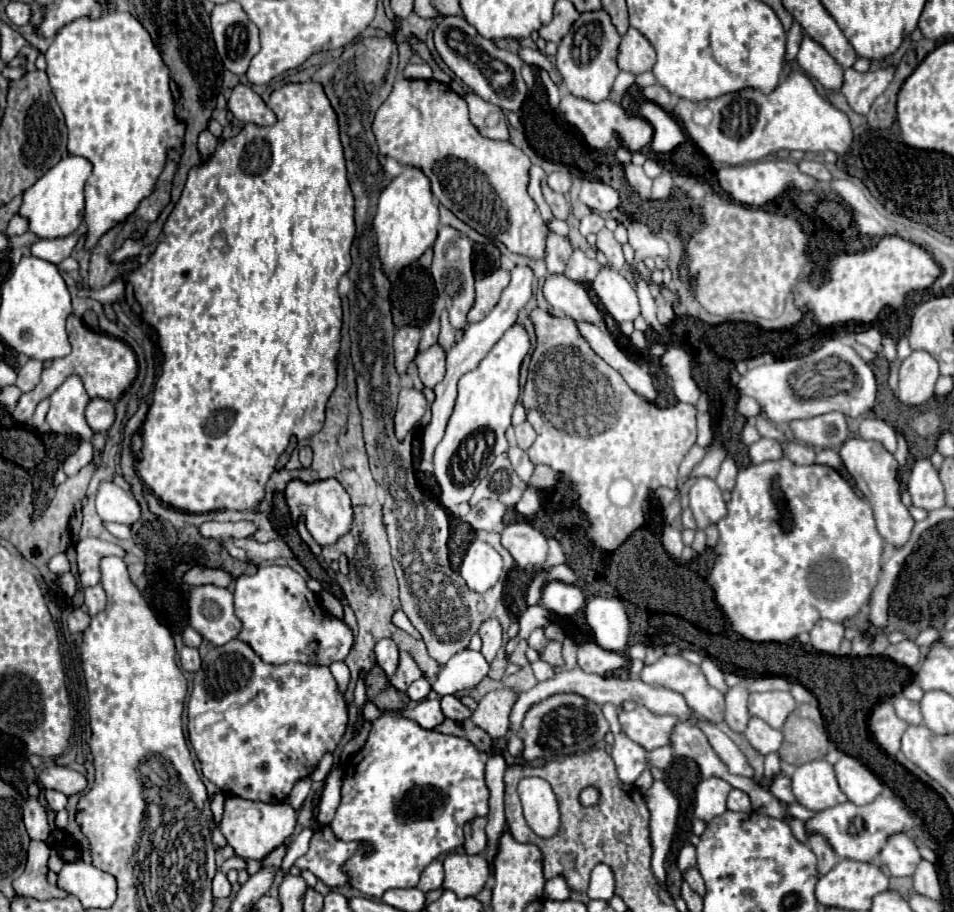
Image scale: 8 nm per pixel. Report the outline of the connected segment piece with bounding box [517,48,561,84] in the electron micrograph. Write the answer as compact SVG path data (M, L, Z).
M519 48L517 50L521 62L529 64L529 66L539 66L539 68L545 68L549 72L549 76L553 78L555 84L561 84L561 76L557 74L557 70L551 66L551 62L537 50L537 48Z

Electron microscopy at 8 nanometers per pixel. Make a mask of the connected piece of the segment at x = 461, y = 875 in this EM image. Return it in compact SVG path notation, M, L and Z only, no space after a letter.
M451 852L443 860L445 882L443 890L451 890L457 896L475 896L489 880L489 864L481 854L469 856Z

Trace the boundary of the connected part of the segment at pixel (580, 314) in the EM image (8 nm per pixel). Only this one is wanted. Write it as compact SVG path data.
M549 276L545 280L543 294L547 302L553 306L553 310L563 312L577 322L589 322L605 328L603 312L595 306L589 292L581 284L565 276Z

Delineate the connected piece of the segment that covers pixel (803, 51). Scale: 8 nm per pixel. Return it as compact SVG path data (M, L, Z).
M805 36L801 42L797 62L811 78L817 78L823 84L823 88L841 90L843 86L841 64L837 64L837 60L833 60L833 56L809 36Z

